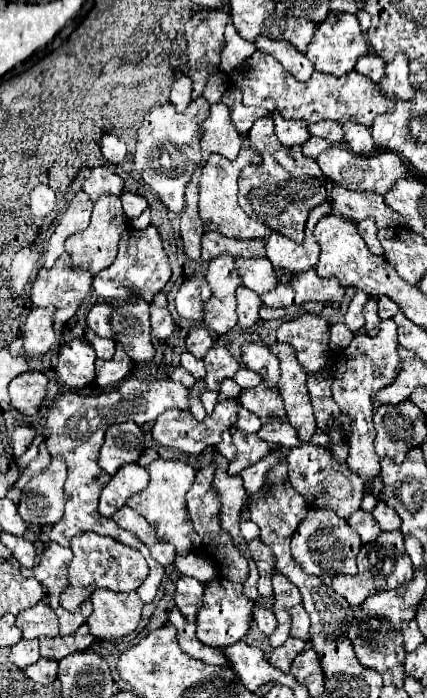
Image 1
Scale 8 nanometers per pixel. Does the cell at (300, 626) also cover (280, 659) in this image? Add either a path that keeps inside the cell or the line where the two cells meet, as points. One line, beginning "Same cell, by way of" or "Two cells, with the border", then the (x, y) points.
Two cells, with the border (289, 637), (301, 638), (302, 640), (305, 640), (309, 643)

